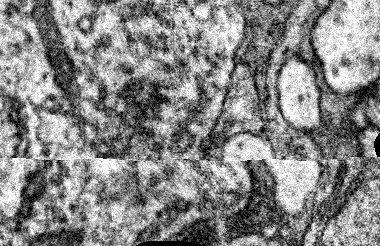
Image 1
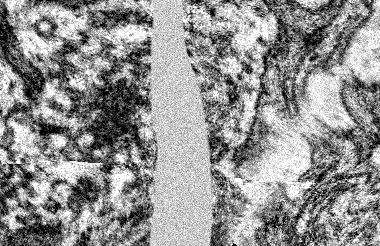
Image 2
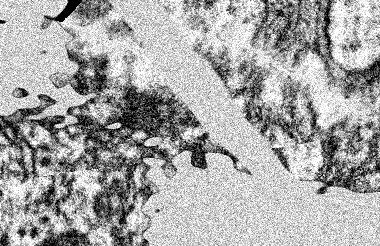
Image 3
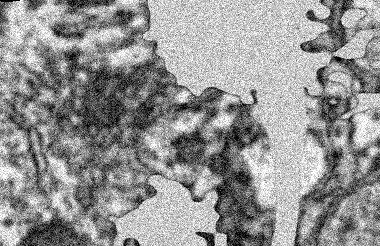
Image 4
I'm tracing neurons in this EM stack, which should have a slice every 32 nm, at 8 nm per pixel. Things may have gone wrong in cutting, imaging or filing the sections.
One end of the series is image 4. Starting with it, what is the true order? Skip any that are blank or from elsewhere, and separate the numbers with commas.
4, 3, 2, 1

